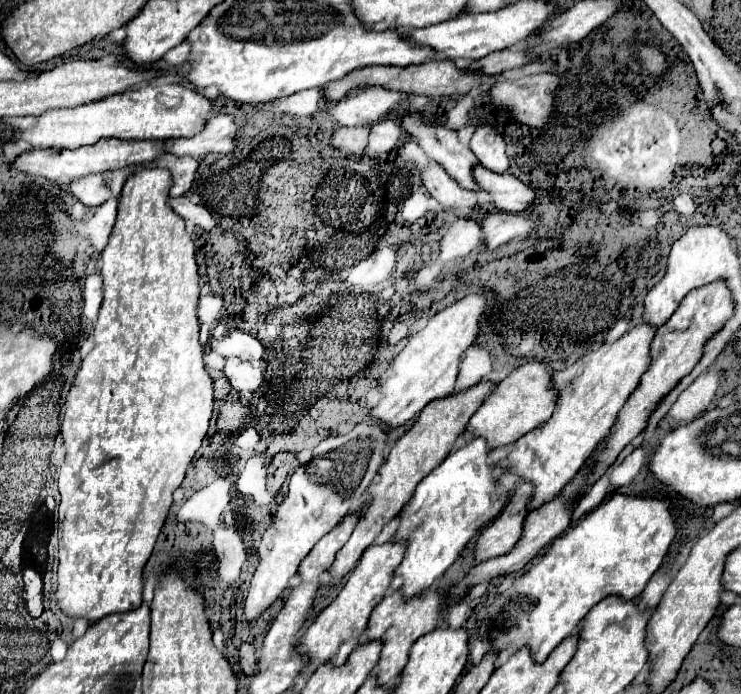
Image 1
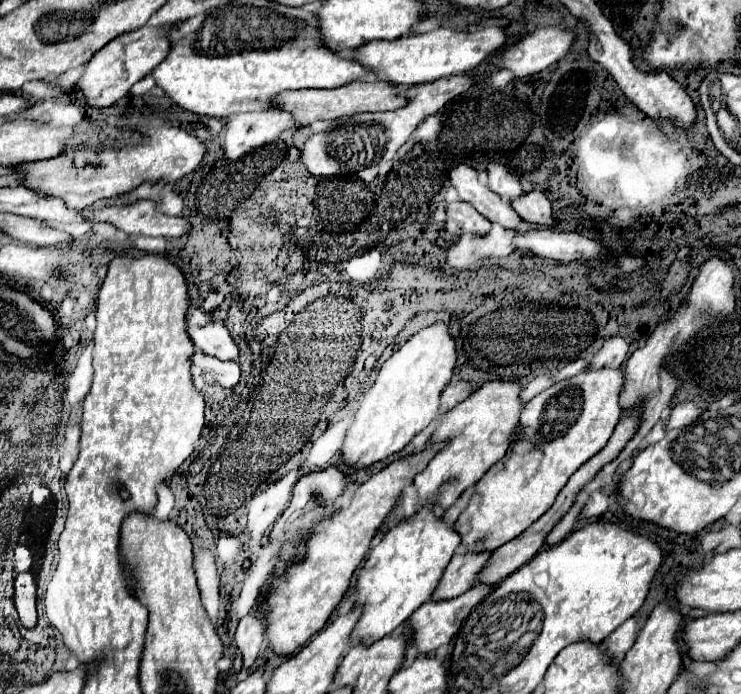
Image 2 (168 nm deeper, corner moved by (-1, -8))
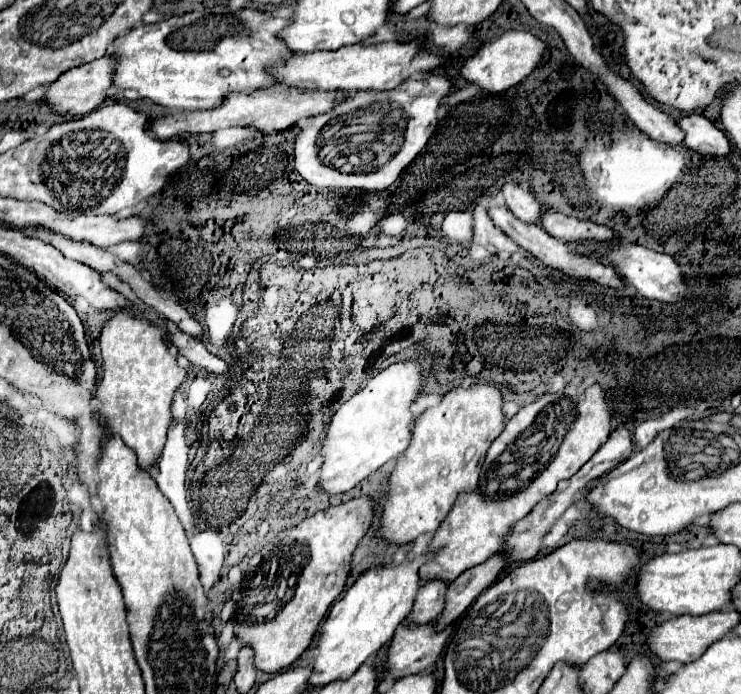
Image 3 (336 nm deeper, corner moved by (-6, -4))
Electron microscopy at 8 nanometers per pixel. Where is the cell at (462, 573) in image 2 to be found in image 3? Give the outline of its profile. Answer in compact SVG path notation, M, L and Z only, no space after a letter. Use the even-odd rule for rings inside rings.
M440 579L426 581L424 587L420 589L420 593L416 597L416 605L406 621L408 623L428 623L432 619L438 619L440 613L444 611L446 591L448 591L448 583L444 583Z

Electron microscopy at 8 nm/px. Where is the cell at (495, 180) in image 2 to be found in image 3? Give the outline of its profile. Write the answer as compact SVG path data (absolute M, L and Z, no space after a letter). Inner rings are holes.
M508 181L502 187L502 195L506 199L506 205L510 207L510 211L528 223L538 223L540 213L544 211L542 205L534 199L532 191L524 185L520 185L518 181Z

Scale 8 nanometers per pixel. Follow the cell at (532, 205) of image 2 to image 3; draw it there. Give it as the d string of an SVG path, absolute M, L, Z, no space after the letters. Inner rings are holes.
M544 211L540 217L540 225L556 239L566 243L586 243L586 241L610 241L612 231L604 225L596 225L592 221L582 221L576 217L568 217L562 213Z

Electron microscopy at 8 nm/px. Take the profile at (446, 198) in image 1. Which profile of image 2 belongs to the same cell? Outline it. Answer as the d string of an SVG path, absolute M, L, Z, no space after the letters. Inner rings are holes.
M447 203L447 223L445 229L459 237L463 233L473 233L485 237L491 231L491 223L483 219L469 203Z

